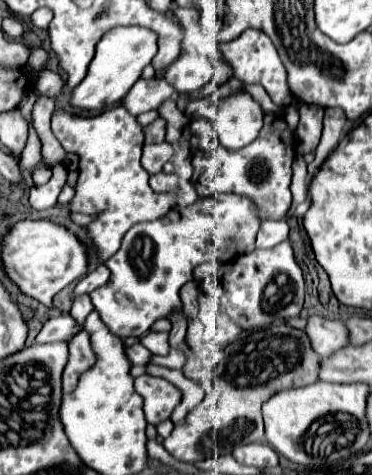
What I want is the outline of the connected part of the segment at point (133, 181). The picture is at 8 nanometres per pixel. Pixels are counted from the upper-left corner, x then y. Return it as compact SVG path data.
M123 107L93 117L75 117L65 111L54 111L53 133L65 151L79 155L79 179L69 207L73 213L93 217L87 233L99 261L107 261L119 249L123 235L133 223L159 219L175 205L173 193L155 193L149 187L149 175L139 163L145 141L143 127Z

